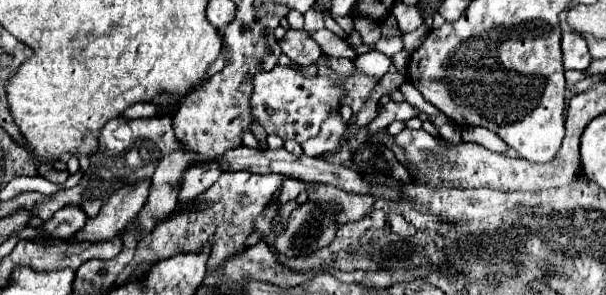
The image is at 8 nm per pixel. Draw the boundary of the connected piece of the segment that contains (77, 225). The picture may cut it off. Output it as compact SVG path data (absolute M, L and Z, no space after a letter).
M63 207L61 211L57 211L57 215L53 215L53 219L43 225L43 231L51 235L51 239L67 239L81 231L87 219L89 217L85 215L85 211L81 211L81 207Z

